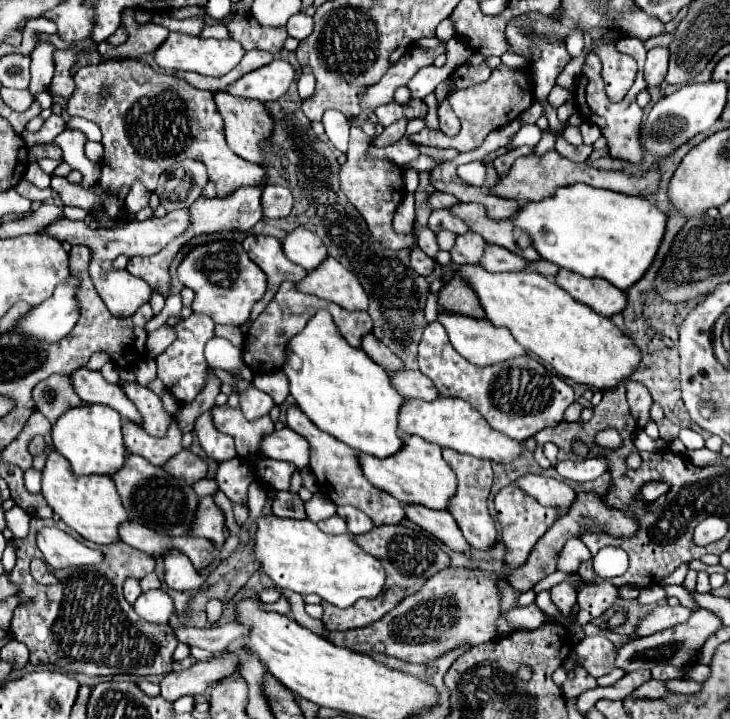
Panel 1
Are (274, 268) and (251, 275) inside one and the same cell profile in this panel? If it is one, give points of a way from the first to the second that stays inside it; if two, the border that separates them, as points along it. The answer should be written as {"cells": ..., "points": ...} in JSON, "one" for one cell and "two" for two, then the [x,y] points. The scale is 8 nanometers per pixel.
{"cells":"two","points":[[240,326],[246,324],[251,310],[261,298],[266,297],[267,292],[266,274],[250,259],[242,243]]}

